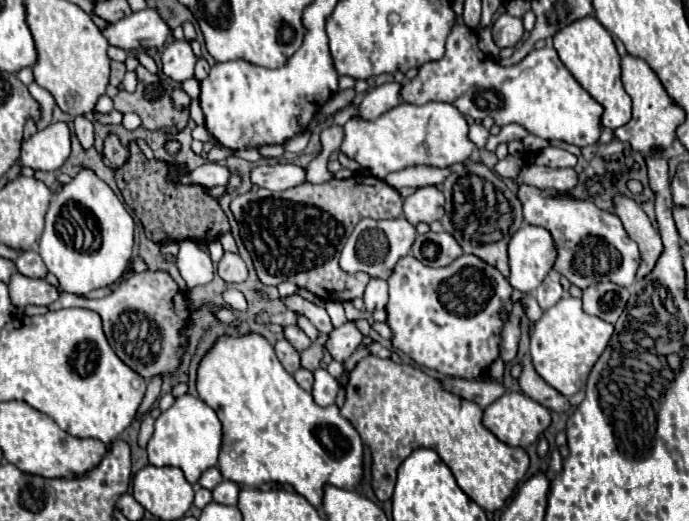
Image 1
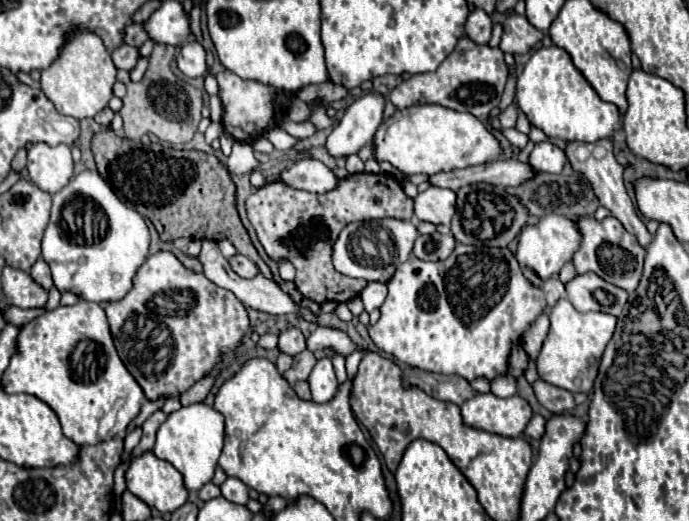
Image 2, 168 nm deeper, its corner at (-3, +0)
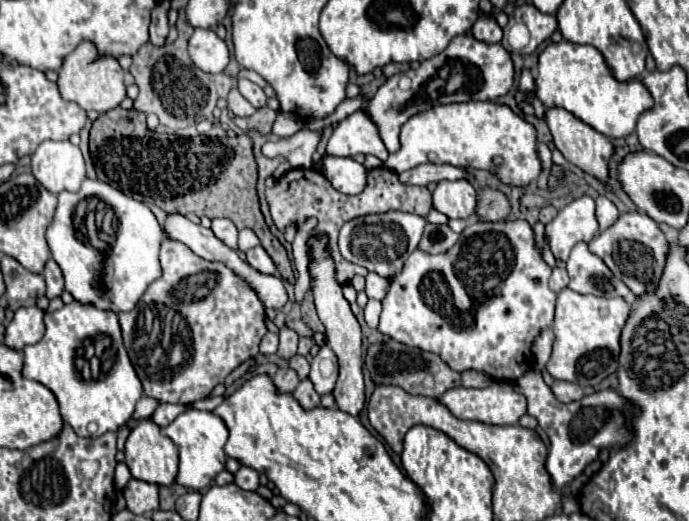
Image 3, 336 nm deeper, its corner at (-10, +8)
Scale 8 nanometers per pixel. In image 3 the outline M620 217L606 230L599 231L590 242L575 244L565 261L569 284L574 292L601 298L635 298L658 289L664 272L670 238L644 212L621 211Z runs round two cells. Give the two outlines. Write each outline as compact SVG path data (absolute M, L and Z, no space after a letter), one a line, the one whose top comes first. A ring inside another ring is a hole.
M624 210L619 216L604 232L599 231L594 239L587 242L589 250L628 286L632 298L654 293L664 272L671 240L660 230L659 223L644 212Z
M586 242L575 244L565 261L569 284L574 292L591 294L601 298L632 298L631 290L619 280L596 254L589 250Z

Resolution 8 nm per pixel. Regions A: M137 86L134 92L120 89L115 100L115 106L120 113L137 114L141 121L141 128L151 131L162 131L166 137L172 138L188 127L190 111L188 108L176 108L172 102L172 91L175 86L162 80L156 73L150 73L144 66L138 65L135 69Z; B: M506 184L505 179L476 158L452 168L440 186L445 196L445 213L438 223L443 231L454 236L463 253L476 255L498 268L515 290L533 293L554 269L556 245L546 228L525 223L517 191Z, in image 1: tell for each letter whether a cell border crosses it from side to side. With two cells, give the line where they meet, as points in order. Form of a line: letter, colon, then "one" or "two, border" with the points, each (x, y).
A: one
B: two, border (525, 223), (511, 236), (507, 243), (508, 276)

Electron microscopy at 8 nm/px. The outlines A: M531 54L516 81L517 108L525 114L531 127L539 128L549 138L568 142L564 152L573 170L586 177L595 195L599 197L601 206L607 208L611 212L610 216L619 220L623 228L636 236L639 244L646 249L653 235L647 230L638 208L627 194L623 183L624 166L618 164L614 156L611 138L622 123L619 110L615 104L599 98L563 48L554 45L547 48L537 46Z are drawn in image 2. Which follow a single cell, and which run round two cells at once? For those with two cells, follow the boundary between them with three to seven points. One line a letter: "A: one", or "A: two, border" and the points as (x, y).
A: two, border (610, 139), (605, 137), (593, 142), (571, 141), (568, 143)

